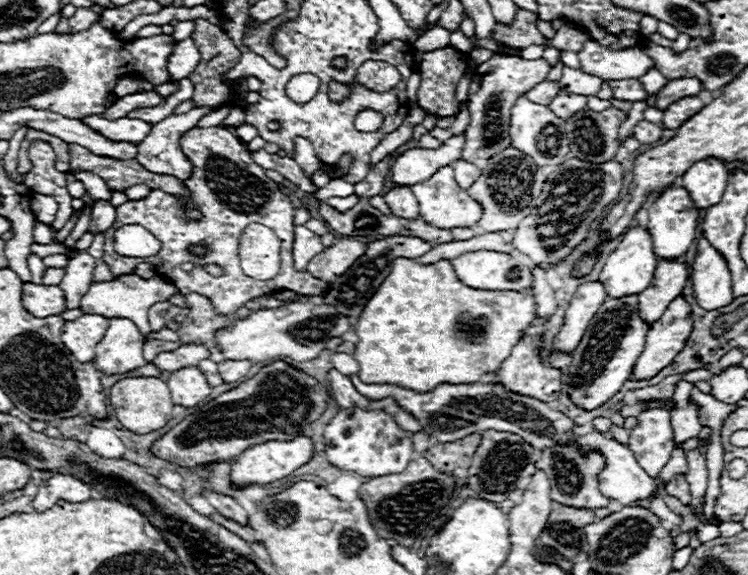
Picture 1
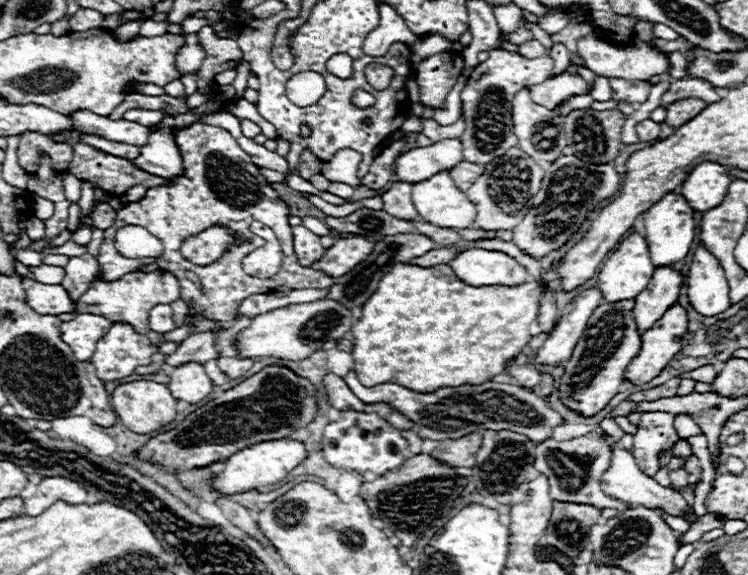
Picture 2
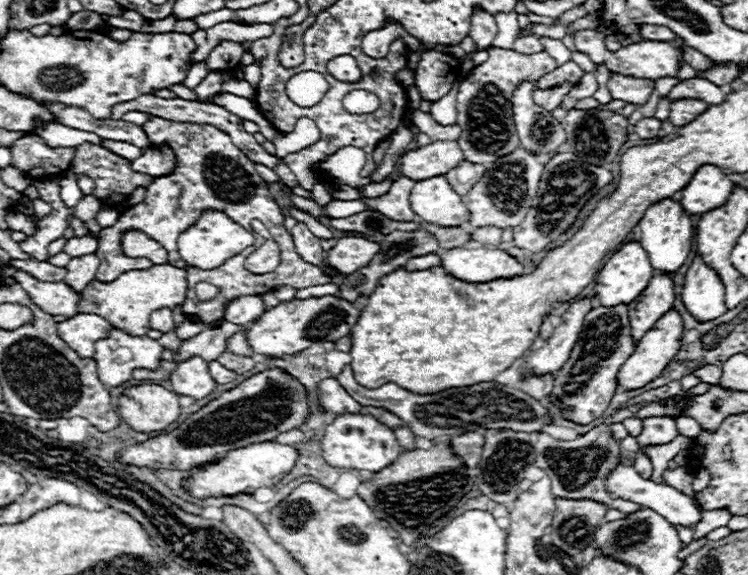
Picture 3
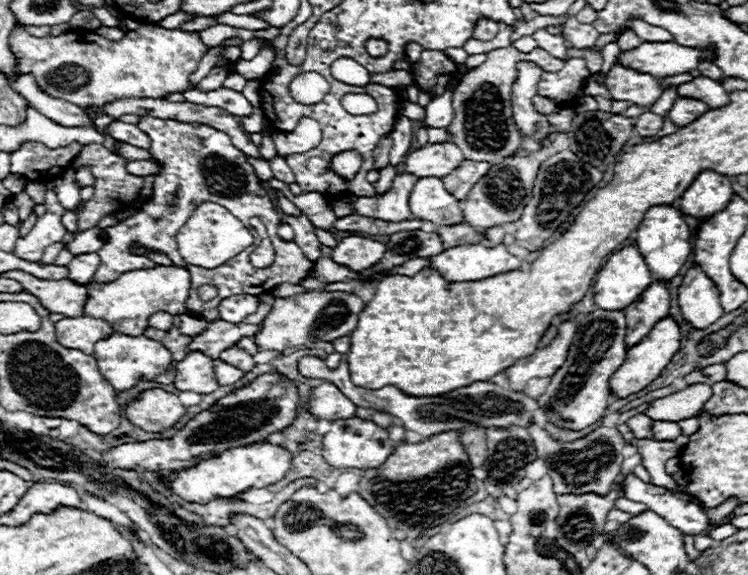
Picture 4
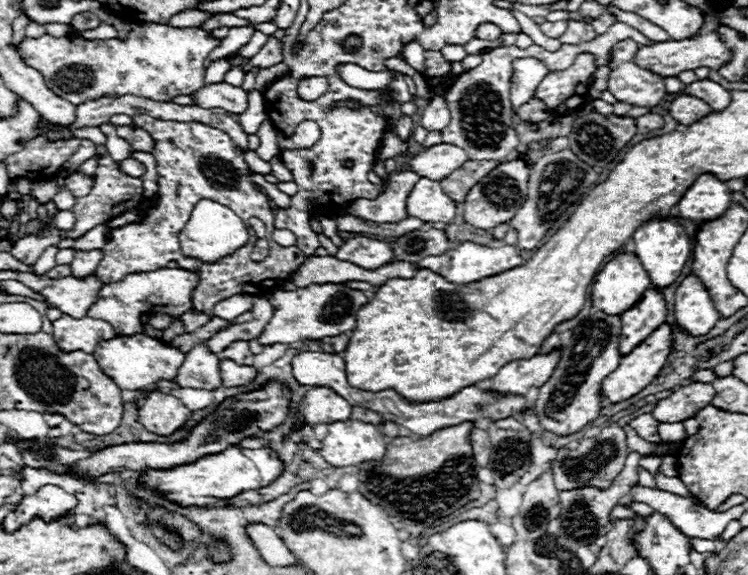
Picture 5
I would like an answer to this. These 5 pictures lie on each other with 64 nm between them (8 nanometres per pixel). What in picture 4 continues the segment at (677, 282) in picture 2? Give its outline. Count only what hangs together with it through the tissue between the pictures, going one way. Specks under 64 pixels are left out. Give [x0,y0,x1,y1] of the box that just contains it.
[624,282,670,348]

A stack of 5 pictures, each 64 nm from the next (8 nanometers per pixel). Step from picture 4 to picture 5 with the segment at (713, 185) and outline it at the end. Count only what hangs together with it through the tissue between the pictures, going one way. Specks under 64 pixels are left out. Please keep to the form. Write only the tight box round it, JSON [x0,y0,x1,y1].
[676,174,732,224]

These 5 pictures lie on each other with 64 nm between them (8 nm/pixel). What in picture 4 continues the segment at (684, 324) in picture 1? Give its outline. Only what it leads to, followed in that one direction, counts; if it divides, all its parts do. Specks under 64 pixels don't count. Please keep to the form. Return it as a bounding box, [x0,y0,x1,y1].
[608,318,680,398]

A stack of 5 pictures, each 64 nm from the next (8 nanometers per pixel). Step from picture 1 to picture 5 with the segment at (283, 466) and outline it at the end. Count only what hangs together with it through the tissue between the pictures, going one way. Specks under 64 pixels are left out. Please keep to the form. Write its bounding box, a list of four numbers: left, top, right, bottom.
[140,446,282,506]

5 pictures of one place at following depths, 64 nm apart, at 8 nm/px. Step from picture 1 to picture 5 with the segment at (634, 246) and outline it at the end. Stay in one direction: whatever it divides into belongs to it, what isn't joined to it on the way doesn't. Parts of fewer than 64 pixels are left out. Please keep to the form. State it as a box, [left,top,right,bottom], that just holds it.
[592,254,650,316]

